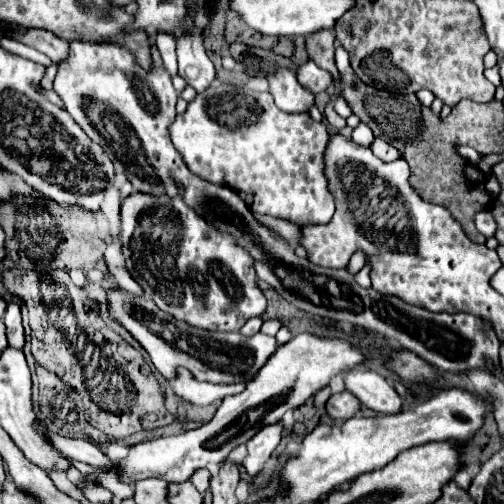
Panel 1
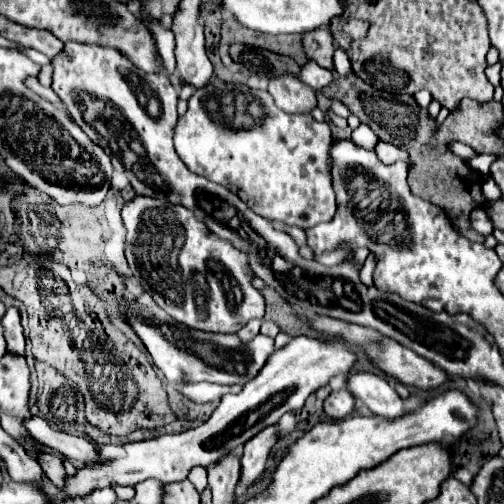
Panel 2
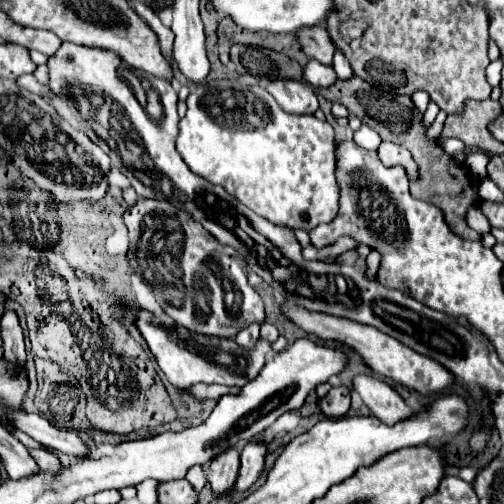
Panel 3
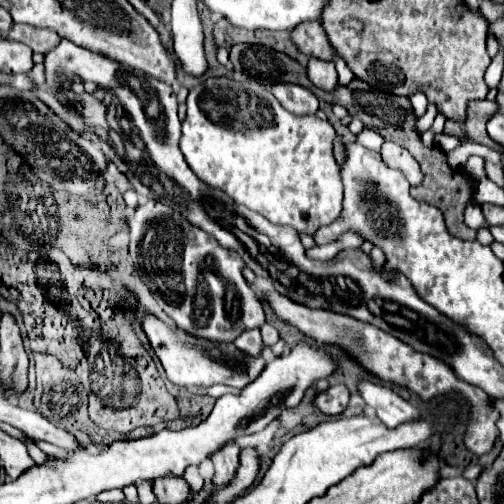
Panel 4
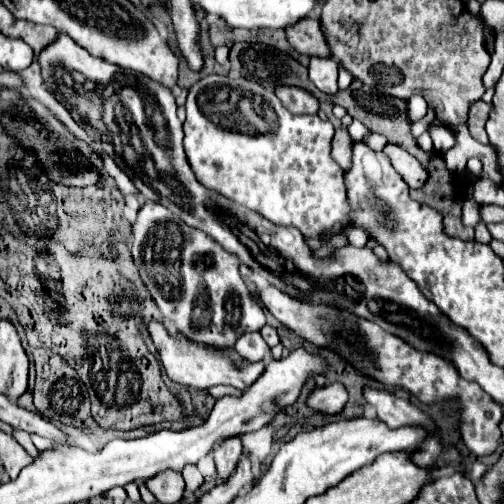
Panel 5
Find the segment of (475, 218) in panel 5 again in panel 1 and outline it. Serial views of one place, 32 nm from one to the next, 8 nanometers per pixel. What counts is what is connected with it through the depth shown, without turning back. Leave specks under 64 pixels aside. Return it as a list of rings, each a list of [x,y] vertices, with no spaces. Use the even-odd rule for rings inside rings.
[[[486,210],[486,212],[480,212],[480,214],[476,216],[476,228],[478,228],[478,232],[484,234],[486,238],[494,236],[494,232],[496,232],[496,220],[492,218],[492,214],[490,214],[488,210]]]

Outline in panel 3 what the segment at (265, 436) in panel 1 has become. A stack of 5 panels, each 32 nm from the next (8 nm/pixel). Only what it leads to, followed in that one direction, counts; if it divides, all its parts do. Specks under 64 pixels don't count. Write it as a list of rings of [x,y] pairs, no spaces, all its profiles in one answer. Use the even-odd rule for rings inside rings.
[[[252,440],[244,446],[242,456],[240,456],[240,476],[236,480],[236,490],[248,490],[258,476],[264,470],[264,460],[266,460],[266,450],[268,450],[268,442],[264,440]]]

